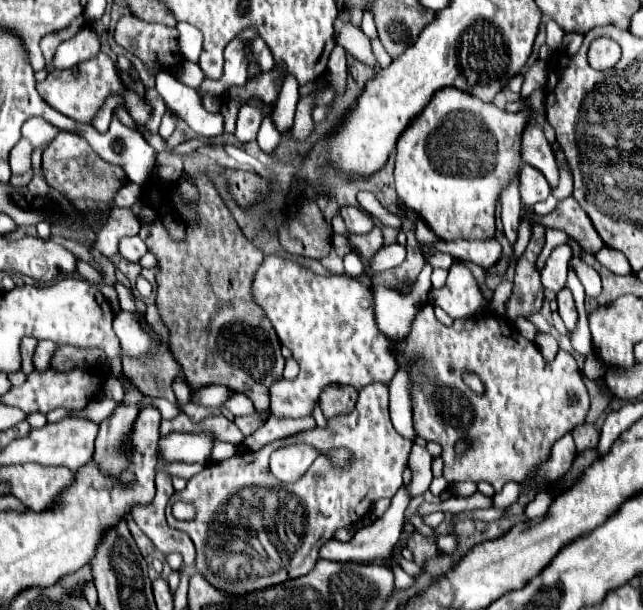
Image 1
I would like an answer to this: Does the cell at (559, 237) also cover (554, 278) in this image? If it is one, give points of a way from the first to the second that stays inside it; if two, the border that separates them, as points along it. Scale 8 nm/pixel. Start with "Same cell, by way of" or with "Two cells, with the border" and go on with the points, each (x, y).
Two cells, with the border (541, 273), (545, 263), (547, 263), (547, 259), (549, 259), (549, 255), (551, 255), (551, 251), (568, 243)

